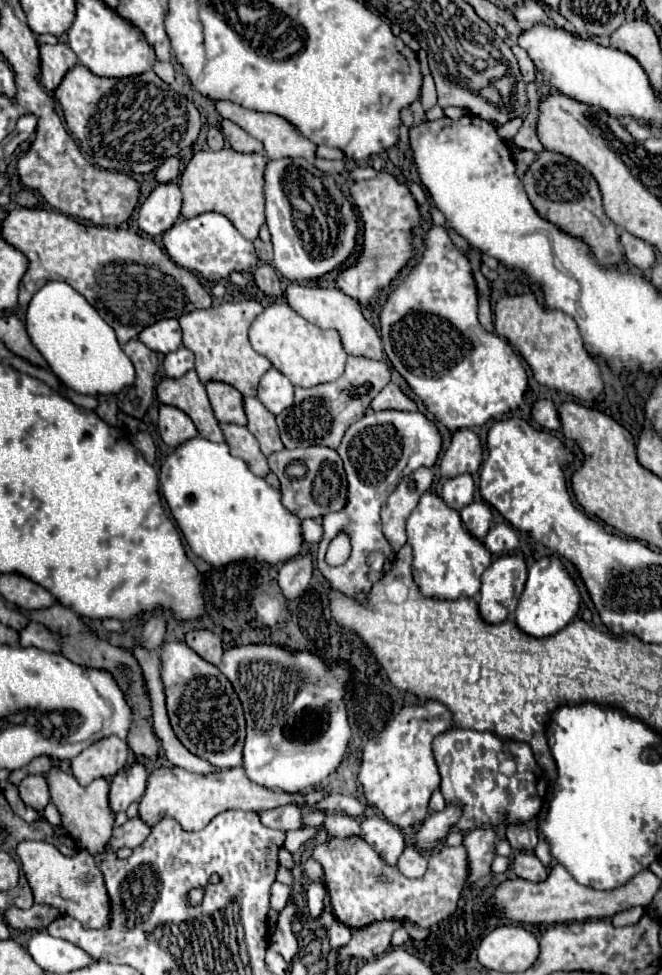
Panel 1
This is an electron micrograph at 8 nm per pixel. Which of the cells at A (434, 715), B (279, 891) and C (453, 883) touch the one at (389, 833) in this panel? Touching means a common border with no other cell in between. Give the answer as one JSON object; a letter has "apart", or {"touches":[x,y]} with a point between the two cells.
{"A":{"touches":[390,821]},"B":"apart","C":{"touches":[376,852]}}

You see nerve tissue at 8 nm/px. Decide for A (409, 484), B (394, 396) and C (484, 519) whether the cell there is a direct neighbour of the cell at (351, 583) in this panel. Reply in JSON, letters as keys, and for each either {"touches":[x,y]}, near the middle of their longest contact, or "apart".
{"A":{"touches":[387,498]},"B":{"touches":[392,409]},"C":"apart"}

